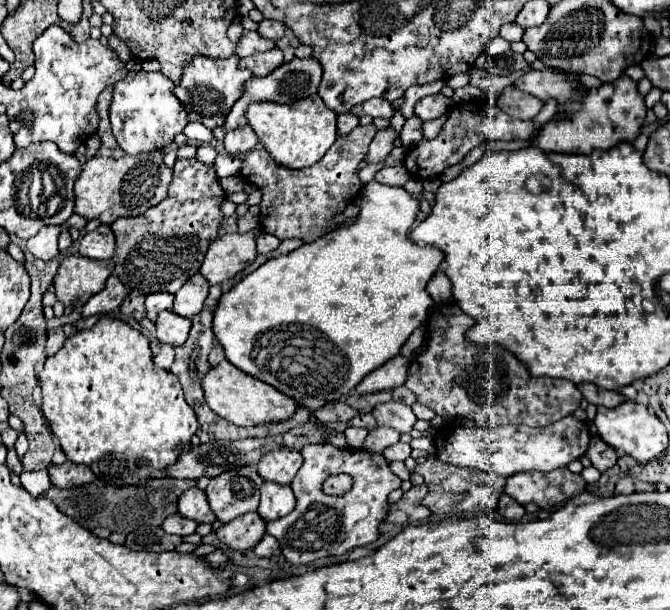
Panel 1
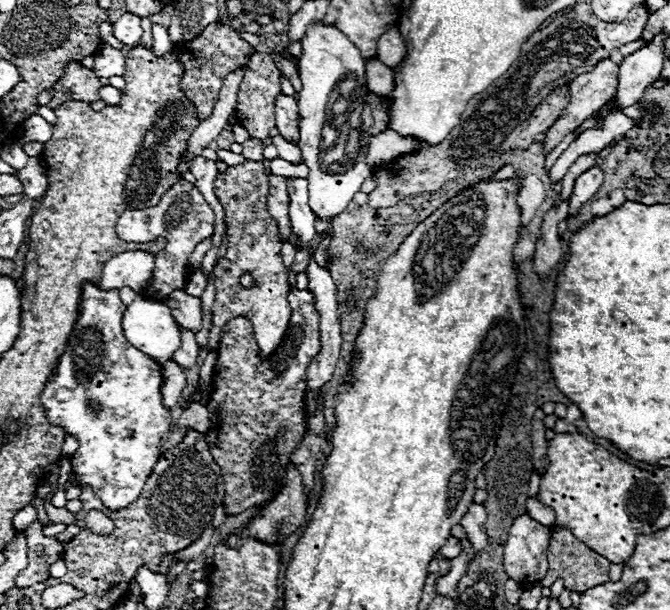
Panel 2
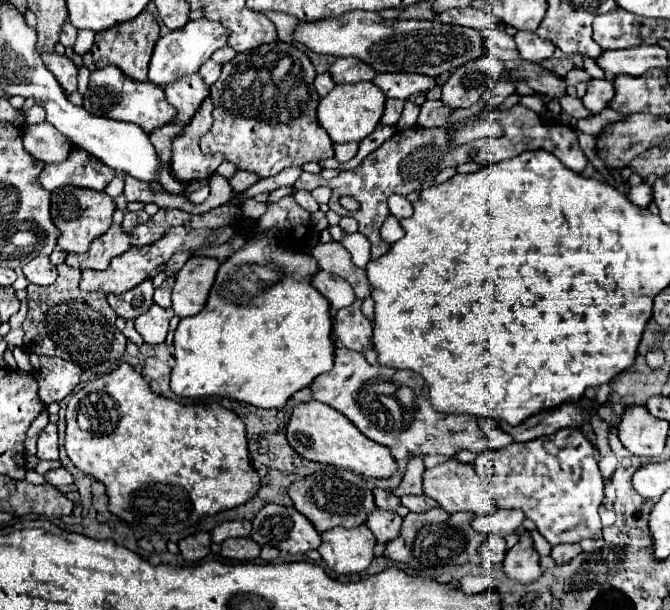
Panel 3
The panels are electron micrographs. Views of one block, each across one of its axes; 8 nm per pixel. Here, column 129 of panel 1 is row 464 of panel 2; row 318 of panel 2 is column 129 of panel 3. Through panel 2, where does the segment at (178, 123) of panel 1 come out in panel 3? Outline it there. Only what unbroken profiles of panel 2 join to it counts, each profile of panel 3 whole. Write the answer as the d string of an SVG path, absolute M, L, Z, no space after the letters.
M106 66L102 70L94 70L90 74L88 90L84 94L84 108L92 112L94 116L104 116L112 120L124 120L138 124L146 134L152 134L154 130L170 124L176 116L174 106L168 104L164 88L152 82L136 82L128 78L120 68Z

